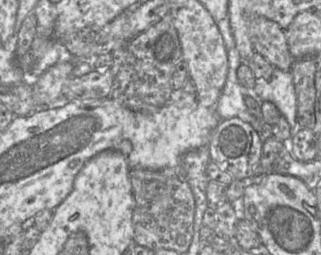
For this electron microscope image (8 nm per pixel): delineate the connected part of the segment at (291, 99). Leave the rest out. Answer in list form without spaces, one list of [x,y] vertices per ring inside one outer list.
[[[274,68],[271,79],[256,79],[254,93],[262,101],[273,103],[286,119],[292,137],[301,129],[297,124],[297,95],[290,71]]]

